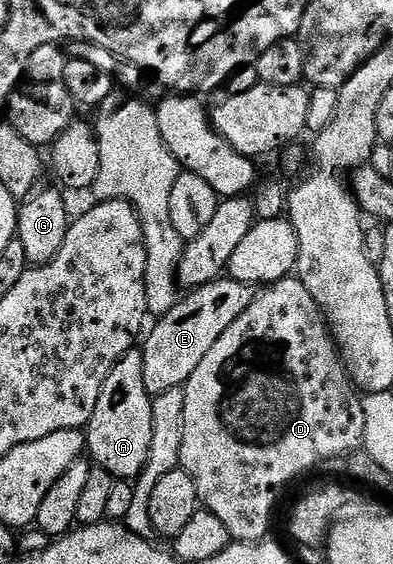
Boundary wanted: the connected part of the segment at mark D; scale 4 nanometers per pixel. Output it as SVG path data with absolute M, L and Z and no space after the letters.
M300 280L286 281L280 288L274 290L277 291L274 292L269 306L254 304L251 308L247 308L247 312L243 312L243 316L239 316L239 320L235 320L235 324L231 324L231 328L227 328L227 332L223 332L219 340L215 340L215 348L211 348L211 352L203 356L199 368L191 372L183 387L185 399L180 469L194 478L198 503L204 509L215 512L215 516L219 516L219 521L227 527L230 539L234 542L259 542L268 539L269 525L273 522L273 509L277 506L277 489L295 481L300 474L307 473L312 466L317 466L320 462L328 463L345 454L356 453L363 444L364 399L350 380L344 362L340 360L336 343L329 333L328 322L322 316L321 309Z

